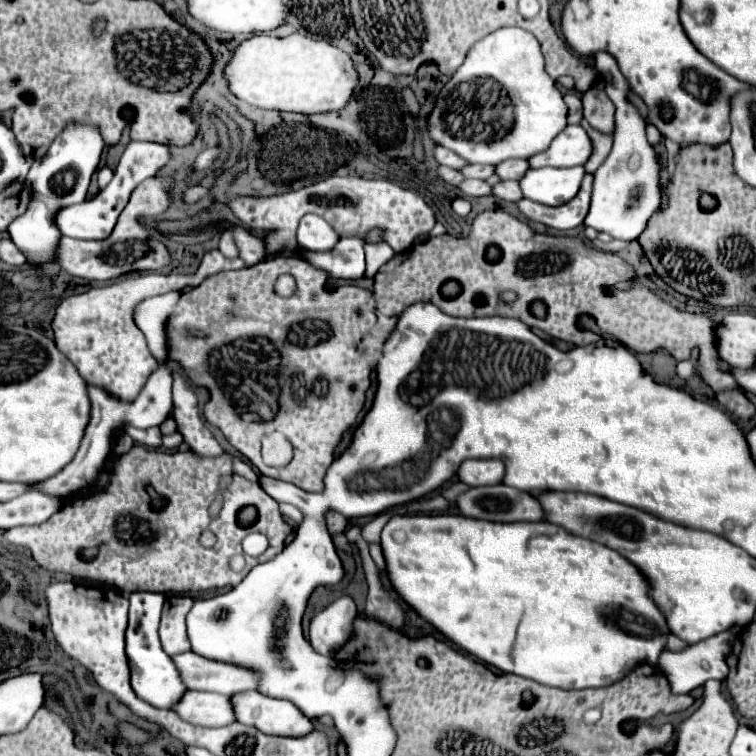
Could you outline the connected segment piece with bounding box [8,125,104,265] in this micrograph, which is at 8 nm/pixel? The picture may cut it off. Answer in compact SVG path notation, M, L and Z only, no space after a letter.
M68 125L50 145L48 153L30 167L26 177L26 185L32 189L34 197L30 201L30 209L14 219L8 227L8 233L16 247L26 255L28 265L44 265L54 263L54 253L60 243L60 229L54 225L54 217L62 207L82 203L88 193L90 177L100 163L100 155L104 149L104 141L94 127L86 125Z

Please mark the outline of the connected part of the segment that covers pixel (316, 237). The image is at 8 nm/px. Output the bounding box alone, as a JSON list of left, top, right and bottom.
[298,215,340,251]

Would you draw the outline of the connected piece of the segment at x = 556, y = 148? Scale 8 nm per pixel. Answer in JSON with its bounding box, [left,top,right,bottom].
[530,125,592,167]

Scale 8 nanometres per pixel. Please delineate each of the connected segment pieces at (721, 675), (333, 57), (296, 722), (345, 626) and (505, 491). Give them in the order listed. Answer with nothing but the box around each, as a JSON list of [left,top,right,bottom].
[[658,631,736,695],[226,33,358,115],[232,691,314,737],[310,597,357,655],[456,485,546,521]]

